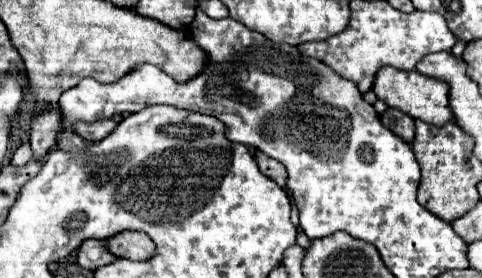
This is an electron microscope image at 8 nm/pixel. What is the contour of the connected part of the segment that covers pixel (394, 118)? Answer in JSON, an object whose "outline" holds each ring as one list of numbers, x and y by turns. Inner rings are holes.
{"outline":[[388,108,382,116,380,116,380,122,390,130,394,132,396,136,400,136,404,142,412,144,414,140,414,118,410,118,408,114,396,110,396,108]]}

